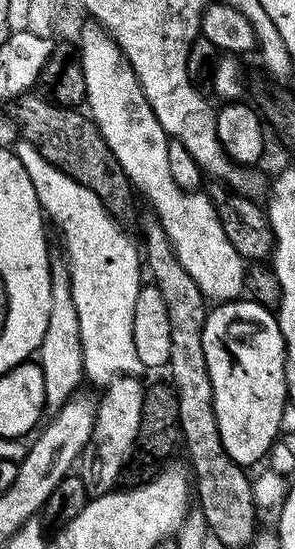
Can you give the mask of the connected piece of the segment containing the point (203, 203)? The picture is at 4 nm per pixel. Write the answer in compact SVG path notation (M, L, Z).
M96 20L85 22L79 37L79 53L87 80L88 113L129 181L140 193L142 190L153 205L152 213L161 219L179 264L187 268L191 280L199 284L206 299L218 303L240 299L246 289L246 259L235 252L235 244L227 240L212 197L208 193L185 190L172 178L168 160L169 131L155 116L125 53L112 34Z

